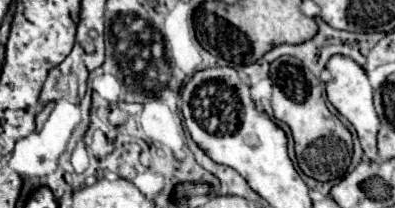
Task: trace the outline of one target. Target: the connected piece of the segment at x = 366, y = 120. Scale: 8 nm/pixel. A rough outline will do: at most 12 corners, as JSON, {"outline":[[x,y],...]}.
{"outline":[[333,55],[327,99],[357,129],[365,155],[379,161],[379,117],[365,69]]}

